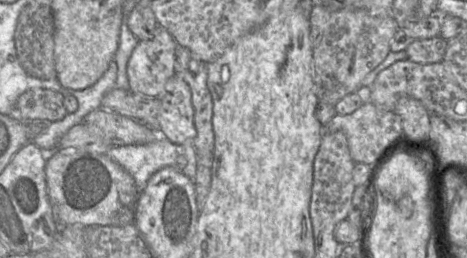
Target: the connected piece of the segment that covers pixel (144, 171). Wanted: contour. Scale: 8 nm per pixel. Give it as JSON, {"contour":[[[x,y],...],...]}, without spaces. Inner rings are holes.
{"contour":[[[158,135],[158,137],[150,143],[110,147],[106,154],[131,174],[139,192],[145,189],[148,180],[155,172],[167,166],[175,167],[193,181],[196,177],[197,153],[193,141],[175,144],[167,138]]]}

